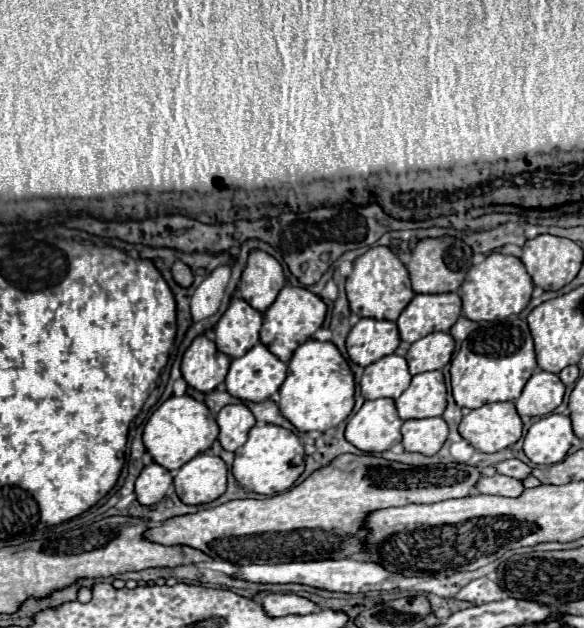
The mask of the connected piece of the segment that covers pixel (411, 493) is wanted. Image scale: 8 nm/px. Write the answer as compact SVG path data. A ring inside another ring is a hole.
M340 454L330 464L314 470L304 482L282 494L270 498L230 500L196 514L174 516L156 528L148 528L144 538L164 546L186 544L202 550L210 558L232 564L348 558L358 556L364 550L364 546L360 546L360 518L364 518L364 514L414 502L430 504L448 498L462 498L472 492L478 478L480 472L470 464L450 462L414 468L374 454Z

